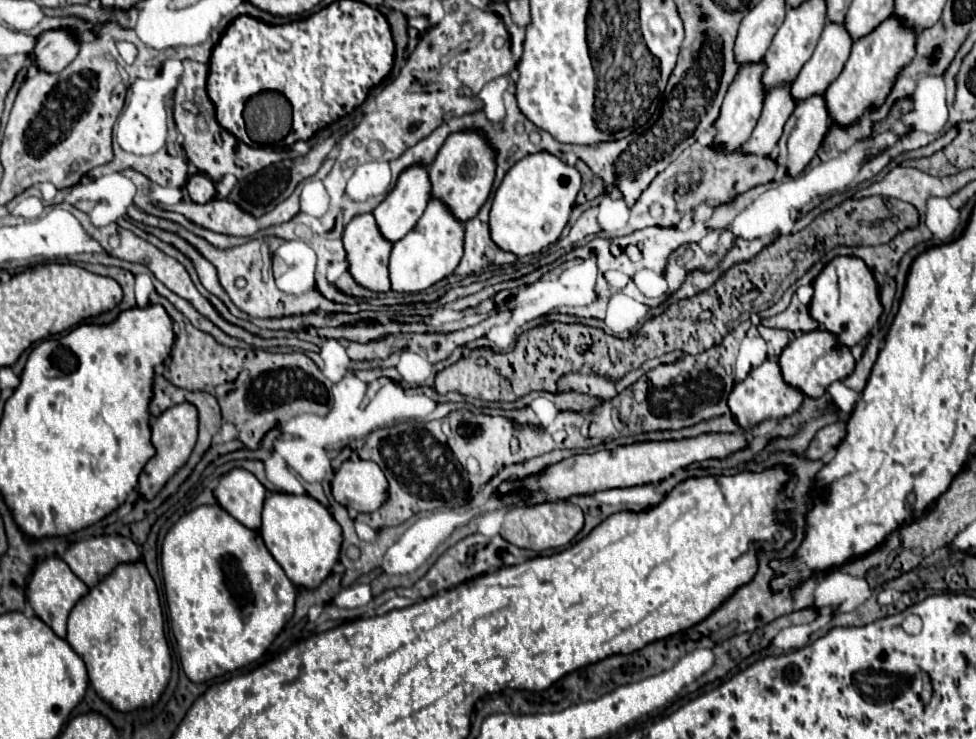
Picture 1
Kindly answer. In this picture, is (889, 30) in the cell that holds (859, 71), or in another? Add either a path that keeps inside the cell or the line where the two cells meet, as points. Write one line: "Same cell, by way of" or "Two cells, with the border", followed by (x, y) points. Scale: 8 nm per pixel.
Same cell, by way of (869, 65), (877, 39)

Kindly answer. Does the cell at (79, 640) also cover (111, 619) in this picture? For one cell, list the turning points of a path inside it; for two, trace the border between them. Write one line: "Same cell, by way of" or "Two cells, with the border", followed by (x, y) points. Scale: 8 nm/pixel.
Same cell, by way of (92, 623)

